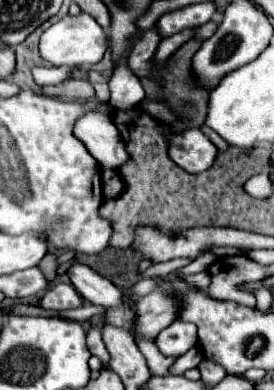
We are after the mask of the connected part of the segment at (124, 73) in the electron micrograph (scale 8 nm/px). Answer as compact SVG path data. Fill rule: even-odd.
M122 59L110 79L110 105L114 109L126 111L136 107L144 99L144 95L146 93L140 79L126 67L126 61Z

